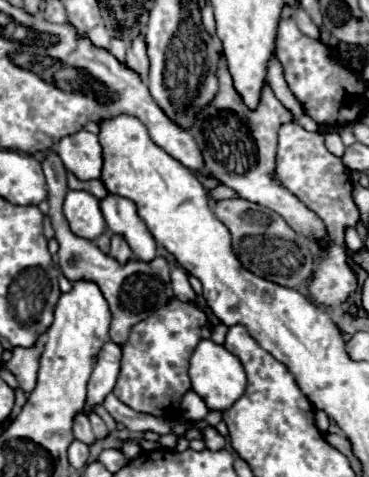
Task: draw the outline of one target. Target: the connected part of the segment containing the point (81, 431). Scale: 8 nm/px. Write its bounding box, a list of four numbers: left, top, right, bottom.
[72,411,96,445]

